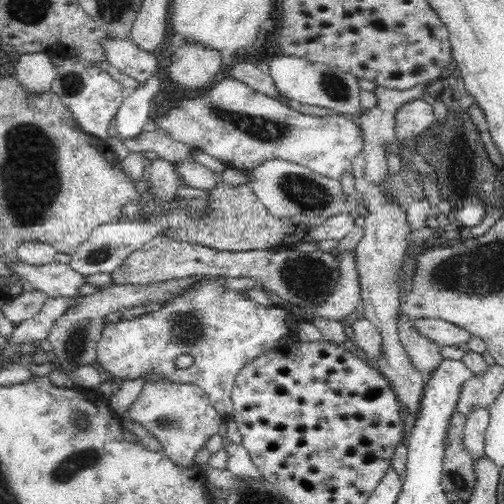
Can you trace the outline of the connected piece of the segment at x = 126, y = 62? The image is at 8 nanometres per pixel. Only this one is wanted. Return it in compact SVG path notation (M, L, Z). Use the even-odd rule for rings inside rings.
M107 35L102 37L102 49L110 66L142 84L156 72L156 58L138 48L134 42L129 39L112 39Z

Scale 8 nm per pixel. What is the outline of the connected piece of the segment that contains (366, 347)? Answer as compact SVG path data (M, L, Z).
M362 315L348 325L347 332L356 346L366 353L367 362L376 364L382 350L382 337L377 327Z

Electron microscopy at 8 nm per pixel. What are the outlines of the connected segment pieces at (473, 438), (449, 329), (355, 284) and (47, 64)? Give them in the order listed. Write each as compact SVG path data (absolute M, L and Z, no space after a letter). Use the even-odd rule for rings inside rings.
M476 407L467 416L467 423L463 430L463 445L471 459L482 460L485 456L485 432L489 425L489 409Z
M411 319L412 326L439 347L455 346L459 343L468 344L471 334L464 328L456 326L451 322L440 319Z
M355 251L338 254L338 282L333 293L315 310L321 318L338 321L356 310L360 302L361 286L358 257Z
M44 52L29 53L18 60L14 76L27 92L42 94L51 89L57 74L56 66L51 61L54 56L51 55Z

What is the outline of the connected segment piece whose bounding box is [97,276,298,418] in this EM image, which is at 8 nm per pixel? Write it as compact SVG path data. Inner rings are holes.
M206 277L196 279L190 288L162 302L157 311L144 312L129 321L104 324L97 346L97 360L116 381L125 378L136 380L149 374L158 374L164 381L196 385L208 395L217 413L222 418L227 418L233 414L230 396L238 370L261 354L274 350L274 344L281 338L290 339L297 331L297 322L298 319L282 305L266 306L256 303L246 291L228 288L224 278ZM182 354L190 354L194 358L194 364L189 368L176 367L174 360Z

